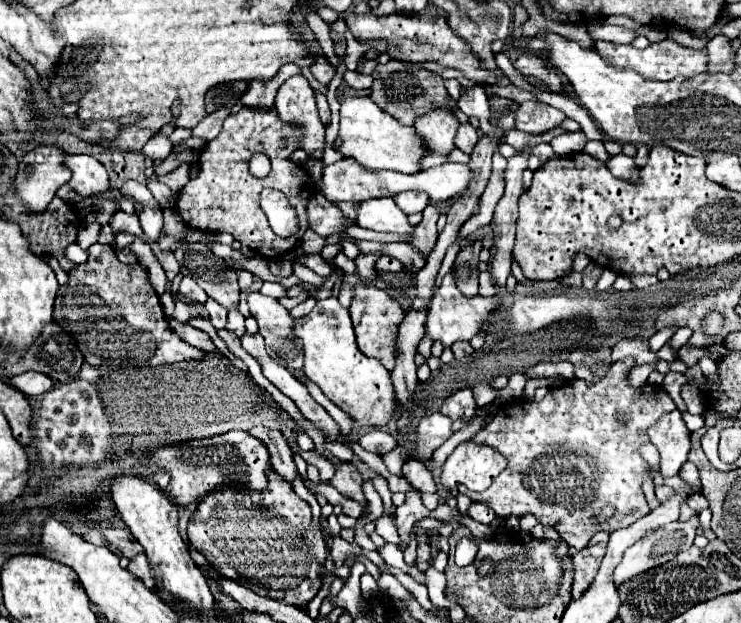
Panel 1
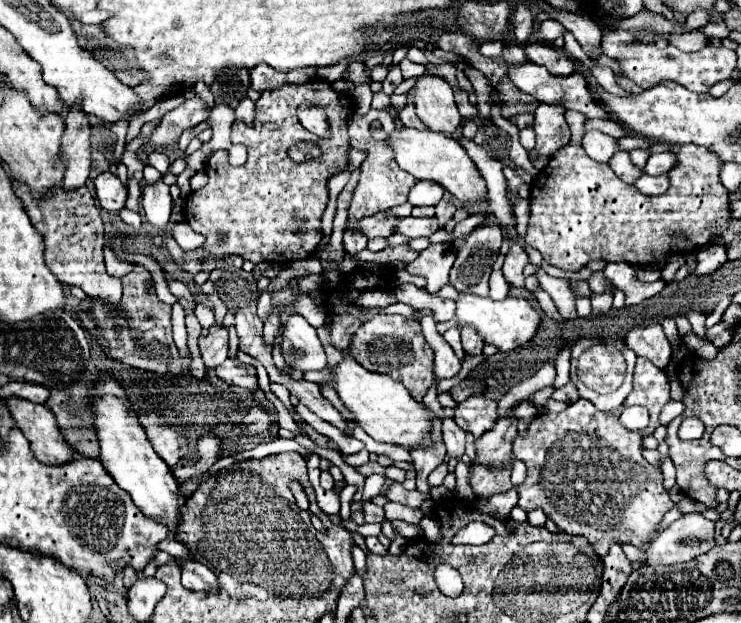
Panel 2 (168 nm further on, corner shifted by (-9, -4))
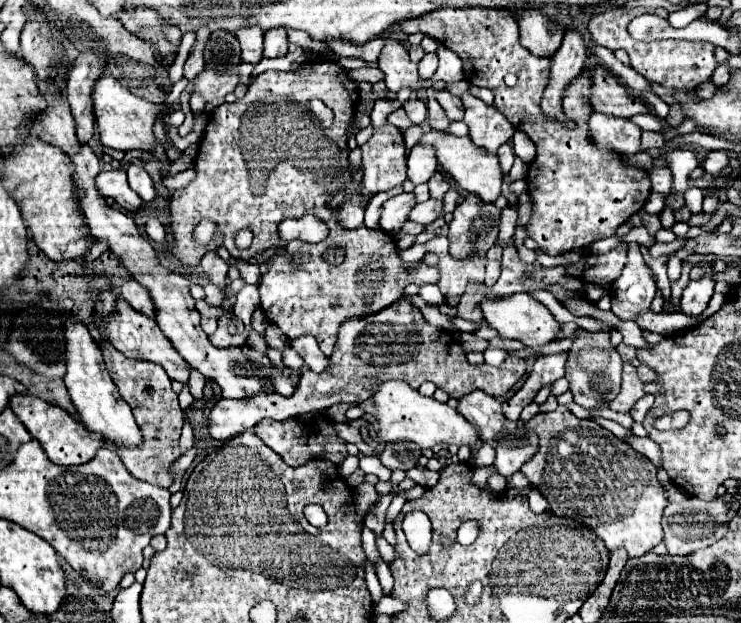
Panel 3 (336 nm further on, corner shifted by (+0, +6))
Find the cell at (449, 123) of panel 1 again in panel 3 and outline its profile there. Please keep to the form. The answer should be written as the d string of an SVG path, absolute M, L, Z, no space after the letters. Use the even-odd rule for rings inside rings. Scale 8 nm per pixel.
M393 39L385 41L385 47L379 53L377 67L385 73L385 83L389 91L399 91L401 87L411 87L421 91L421 77L417 73L417 65L409 61L407 49Z

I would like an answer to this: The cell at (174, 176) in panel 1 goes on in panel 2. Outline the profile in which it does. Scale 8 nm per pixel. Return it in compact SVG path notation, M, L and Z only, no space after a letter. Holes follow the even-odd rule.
M162 181L146 185L142 189L142 209L150 225L154 225L156 229L166 229L172 211L170 187Z

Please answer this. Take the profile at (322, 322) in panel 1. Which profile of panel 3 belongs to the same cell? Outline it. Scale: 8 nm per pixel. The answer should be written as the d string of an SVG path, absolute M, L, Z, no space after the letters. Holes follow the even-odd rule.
M385 381L377 387L375 395L375 407L377 415L375 421L379 425L379 441L389 443L389 441L413 441L419 443L423 449L433 449L435 445L467 445L473 447L475 441L479 439L479 429L471 425L461 413L457 413L453 407L447 403L439 403L433 397L421 397L417 389L409 387L403 381Z

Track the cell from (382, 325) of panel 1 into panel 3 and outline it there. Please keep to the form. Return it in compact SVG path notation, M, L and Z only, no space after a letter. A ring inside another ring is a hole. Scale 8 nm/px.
M401 297L399 301L395 301L395 305L389 305L387 309L375 315L345 321L339 329L339 339L331 355L331 367L316 374L304 366L301 371L301 383L291 397L283 397L279 393L261 393L247 401L219 399L207 417L207 431L211 439L229 441L245 429L251 429L265 417L283 421L287 417L297 417L309 411L329 409L335 403L361 403L371 397L371 381L401 379L415 389L421 383L431 381L455 399L465 397L467 393L477 389L493 397L501 397L525 373L527 363L517 357L507 357L499 367L491 367L487 363L483 363L481 367L471 365L465 357L465 351L459 349L459 343L455 341L453 333L429 325L423 319L421 311L411 303L411 299Z

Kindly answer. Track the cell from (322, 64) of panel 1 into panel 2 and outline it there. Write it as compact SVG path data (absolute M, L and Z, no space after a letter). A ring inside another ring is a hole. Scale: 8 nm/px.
M354 61L346 67L344 79L352 81L352 83L370 83L370 75L364 71L364 63L360 63L360 61Z

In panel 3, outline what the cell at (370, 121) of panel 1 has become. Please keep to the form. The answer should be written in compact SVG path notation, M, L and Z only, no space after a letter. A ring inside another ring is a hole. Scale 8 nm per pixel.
M429 131L427 135L423 135L423 139L419 143L435 147L439 165L467 193L479 195L487 203L493 203L501 195L503 175L501 175L501 165L499 165L497 153L487 153L487 149L479 149L469 137L455 137L455 135L447 135L447 133L441 133L441 131Z

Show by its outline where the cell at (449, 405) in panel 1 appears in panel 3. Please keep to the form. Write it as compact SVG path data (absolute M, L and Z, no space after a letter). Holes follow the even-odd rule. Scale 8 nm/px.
M473 391L469 395L465 395L463 399L459 399L459 407L457 411L475 427L479 427L479 435L483 439L483 443L491 445L495 451L499 451L499 457L495 459L495 467L499 469L499 473L509 479L515 471L521 469L523 463L527 463L537 451L539 451L539 435L525 431L525 423L519 421L507 421L503 417L503 409L501 409L501 401L487 395L485 391Z

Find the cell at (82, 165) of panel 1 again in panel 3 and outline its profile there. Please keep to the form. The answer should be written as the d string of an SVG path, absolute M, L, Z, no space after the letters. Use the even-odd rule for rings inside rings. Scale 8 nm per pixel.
M103 171L97 175L95 185L103 197L113 197L125 211L139 211L143 201L139 195L129 187L125 171Z

